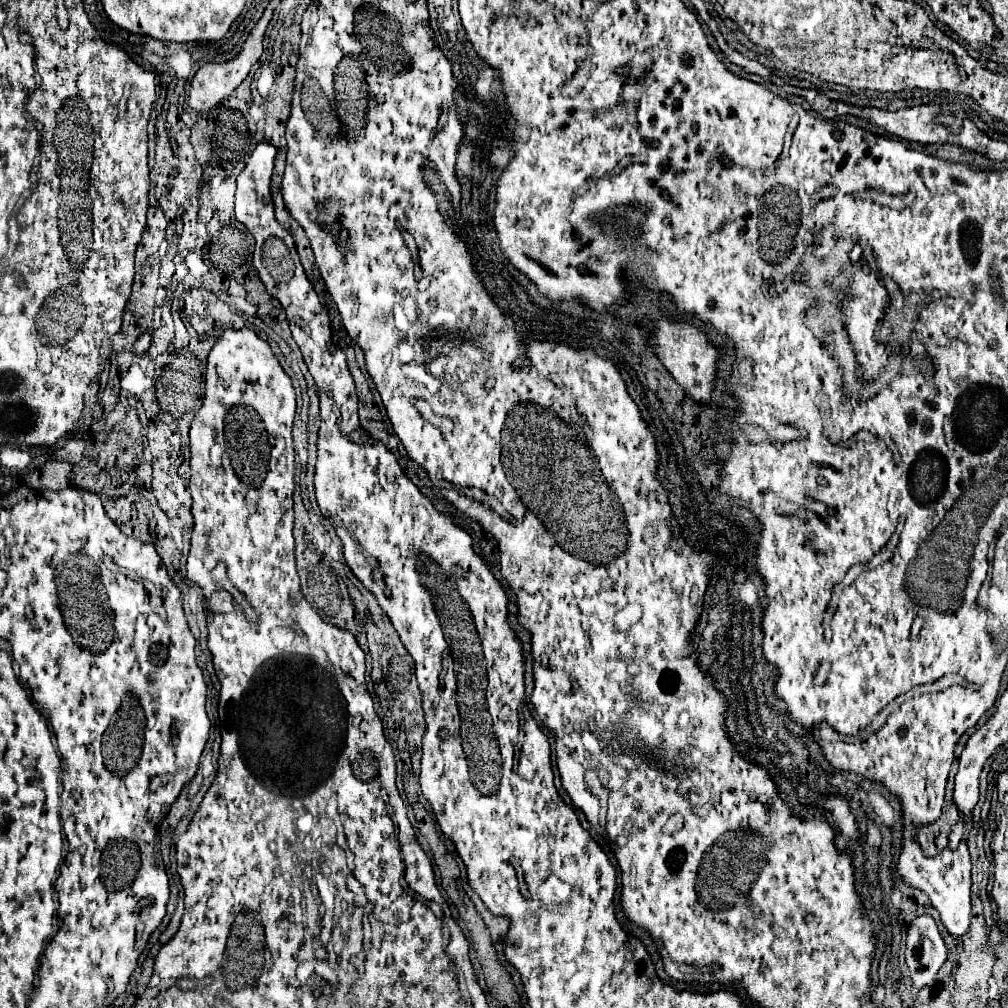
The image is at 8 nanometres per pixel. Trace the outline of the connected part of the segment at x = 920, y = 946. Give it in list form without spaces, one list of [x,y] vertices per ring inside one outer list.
[[[930,916],[912,920],[906,932],[906,964],[916,988],[928,986],[946,962],[946,946]]]

